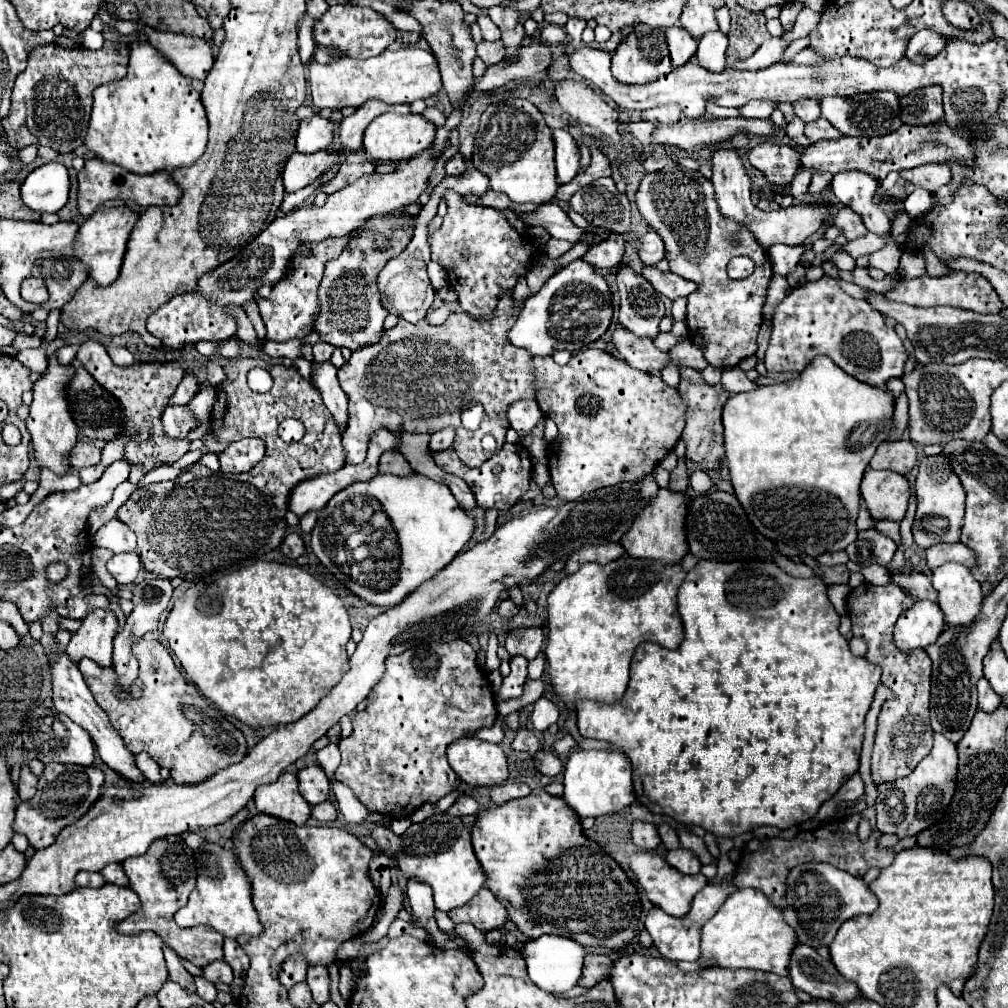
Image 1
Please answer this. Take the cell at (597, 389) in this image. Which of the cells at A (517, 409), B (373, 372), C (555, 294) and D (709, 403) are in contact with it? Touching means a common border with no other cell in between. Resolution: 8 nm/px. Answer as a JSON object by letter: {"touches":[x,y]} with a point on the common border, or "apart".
{"A":{"touches":[539,407]},"B":{"touches":[533,378]},"C":{"touches":[541,355]},"D":{"touches":[685,411]}}

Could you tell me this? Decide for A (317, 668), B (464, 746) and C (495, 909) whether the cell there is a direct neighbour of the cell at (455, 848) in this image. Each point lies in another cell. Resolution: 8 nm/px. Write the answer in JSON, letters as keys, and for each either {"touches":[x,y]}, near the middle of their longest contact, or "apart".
{"A":"apart","B":"apart","C":{"touches":[468,902]}}

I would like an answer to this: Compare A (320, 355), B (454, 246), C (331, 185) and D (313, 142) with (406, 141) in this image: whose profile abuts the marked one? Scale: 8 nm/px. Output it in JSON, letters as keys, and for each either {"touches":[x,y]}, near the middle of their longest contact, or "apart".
{"A":"apart","B":"apart","C":{"touches":[366,155]},"D":"apart"}

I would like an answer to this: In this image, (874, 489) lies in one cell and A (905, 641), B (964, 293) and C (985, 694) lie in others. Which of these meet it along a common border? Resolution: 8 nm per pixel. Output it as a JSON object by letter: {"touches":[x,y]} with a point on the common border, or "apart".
{"A":"apart","B":"apart","C":"apart"}

